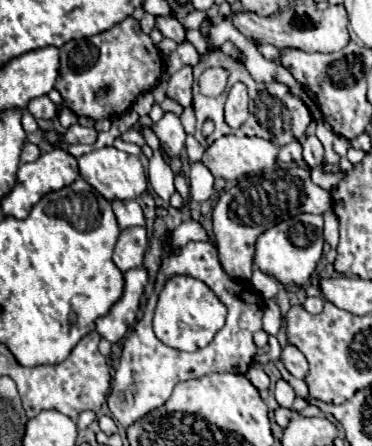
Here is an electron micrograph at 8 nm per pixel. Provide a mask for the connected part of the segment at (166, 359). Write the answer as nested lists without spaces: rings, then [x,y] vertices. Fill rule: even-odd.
[[[190,241],[186,247],[182,247],[182,251],[178,255],[172,253],[172,247],[168,243],[166,257],[162,261],[156,283],[158,283],[156,291],[148,301],[142,321],[138,321],[133,326],[130,335],[124,341],[120,365],[118,365],[114,381],[112,381],[112,391],[110,391],[112,419],[124,427],[130,427],[132,423],[140,421],[148,411],[164,405],[170,399],[172,389],[178,381],[188,381],[188,379],[196,379],[196,377],[202,377],[208,373],[222,373],[222,371],[246,373],[252,363],[252,357],[256,355],[256,345],[252,341],[252,335],[262,329],[262,299],[252,291],[252,287],[246,281],[234,281],[222,271],[218,257],[216,257],[216,247],[208,241],[196,241],[196,243]],[[172,275],[188,275],[188,277],[200,279],[214,291],[214,295],[228,309],[226,323],[214,335],[212,343],[208,343],[208,347],[202,347],[200,351],[194,351],[194,353],[166,347],[160,339],[156,339],[156,335],[152,331],[156,295],[158,295],[160,287]]]

